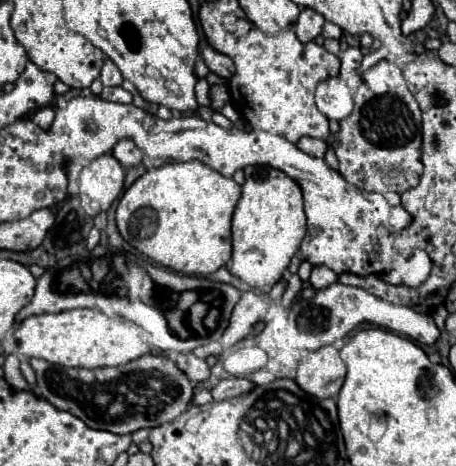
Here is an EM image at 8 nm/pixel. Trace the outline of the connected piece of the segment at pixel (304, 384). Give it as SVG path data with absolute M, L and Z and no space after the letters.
M333 346L309 352L297 366L295 382L315 398L337 398L345 382L345 364Z

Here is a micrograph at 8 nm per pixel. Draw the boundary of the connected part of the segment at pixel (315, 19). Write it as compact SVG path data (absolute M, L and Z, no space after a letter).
M303 8L301 16L299 16L297 24L295 24L295 34L305 44L309 40L315 40L321 34L323 24L325 24L325 18L319 12L315 12L311 8Z

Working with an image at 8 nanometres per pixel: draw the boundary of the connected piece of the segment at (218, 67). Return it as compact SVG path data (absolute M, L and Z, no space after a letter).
M207 46L207 48L201 52L201 56L203 56L205 64L209 66L209 70L215 72L215 74L219 74L219 76L223 76L223 78L231 78L231 74L235 72L235 68L233 68L233 64L231 64L231 58L225 56L225 54L221 54L221 52L217 52L217 50L211 48L211 46Z

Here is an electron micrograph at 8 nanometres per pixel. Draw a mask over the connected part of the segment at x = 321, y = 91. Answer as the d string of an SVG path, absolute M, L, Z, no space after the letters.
M327 78L323 84L317 86L317 108L329 120L343 120L353 110L351 92L341 78Z

